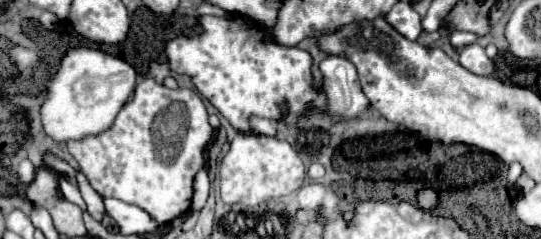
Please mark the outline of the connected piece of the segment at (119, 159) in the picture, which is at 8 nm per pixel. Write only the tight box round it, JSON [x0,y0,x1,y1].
[67,79,213,223]

